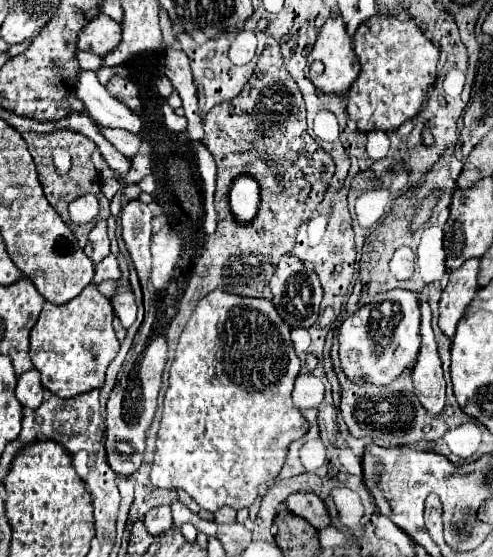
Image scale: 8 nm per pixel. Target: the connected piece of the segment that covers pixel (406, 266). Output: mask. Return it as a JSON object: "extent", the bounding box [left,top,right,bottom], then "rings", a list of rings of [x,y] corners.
{"extent":[390,249,414,279],"rings":[[[398,249],[390,261],[390,271],[398,279],[410,279],[414,273],[414,253],[412,249]]]}

